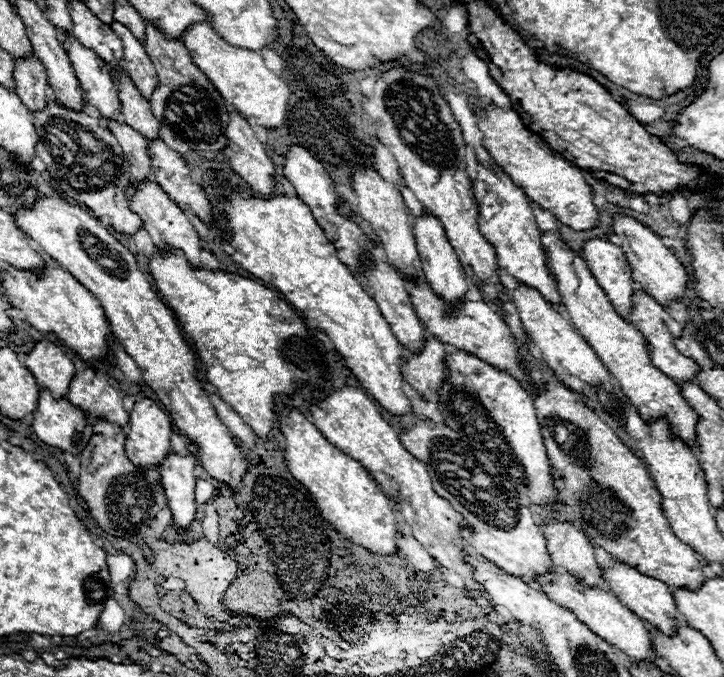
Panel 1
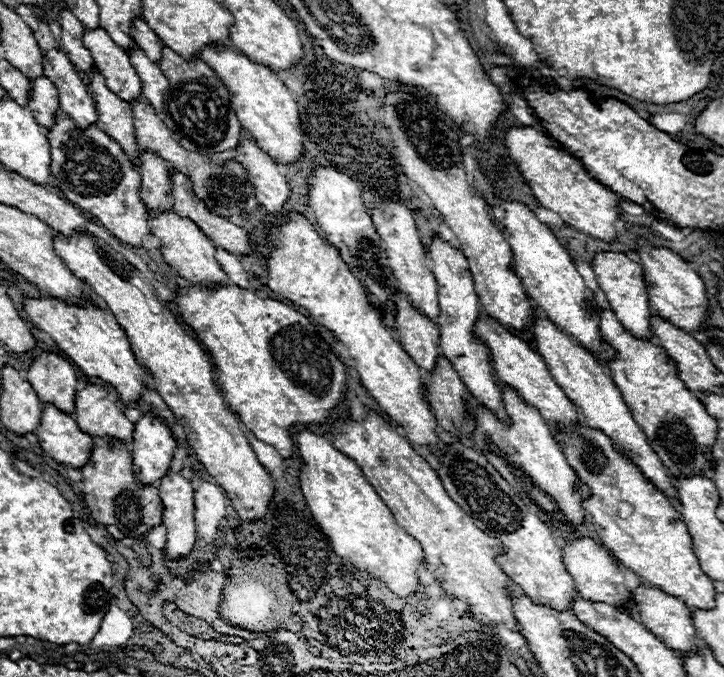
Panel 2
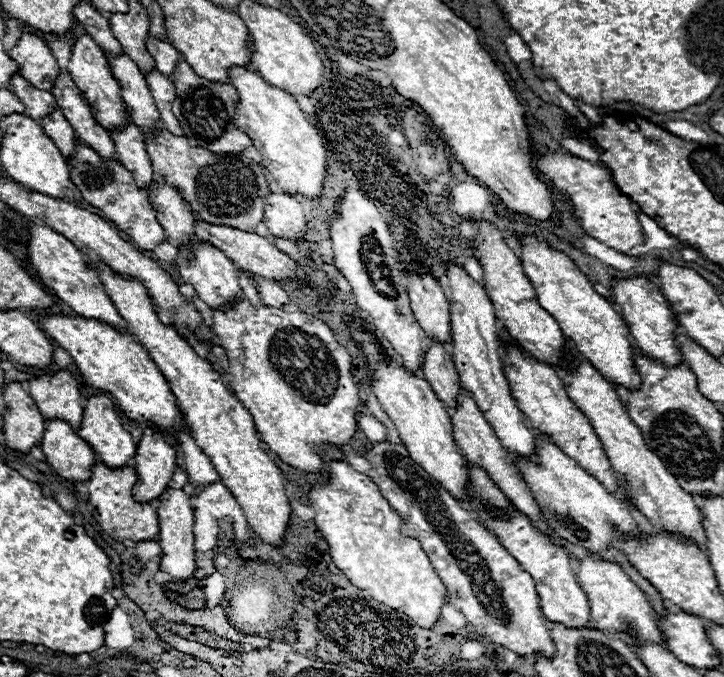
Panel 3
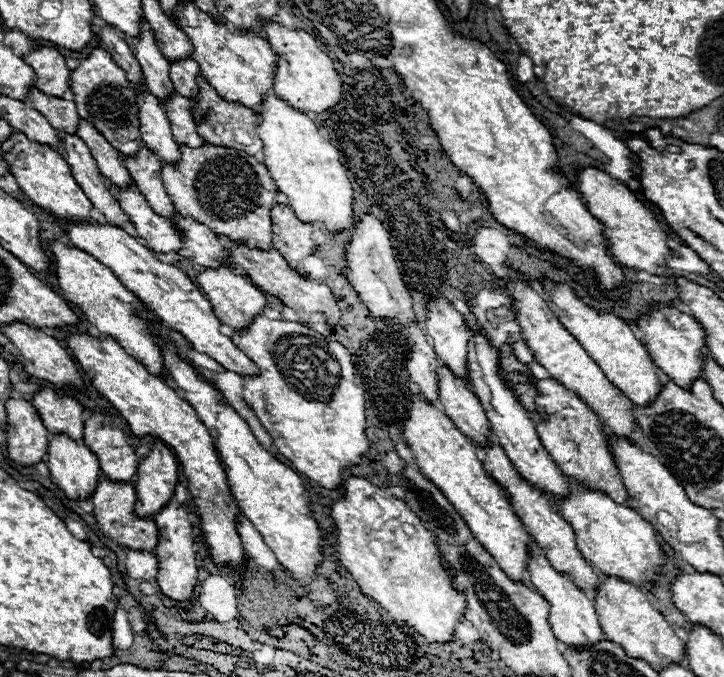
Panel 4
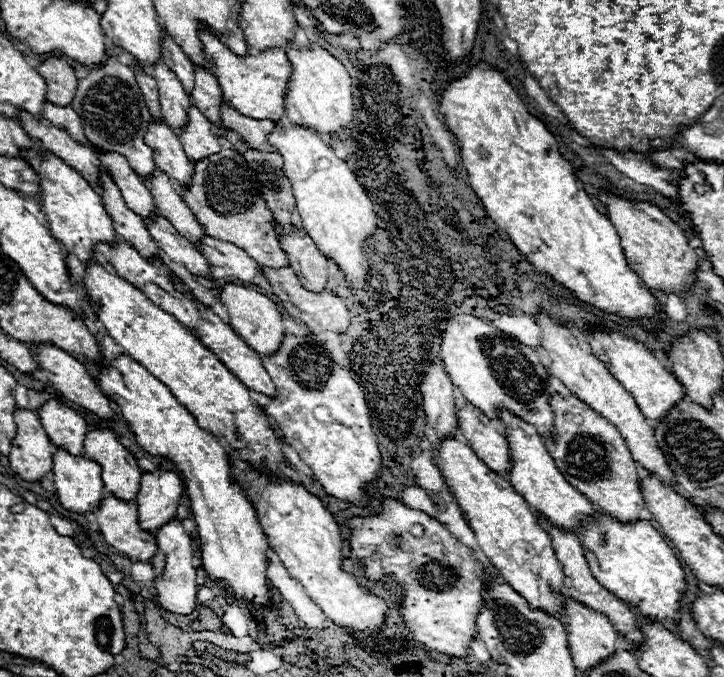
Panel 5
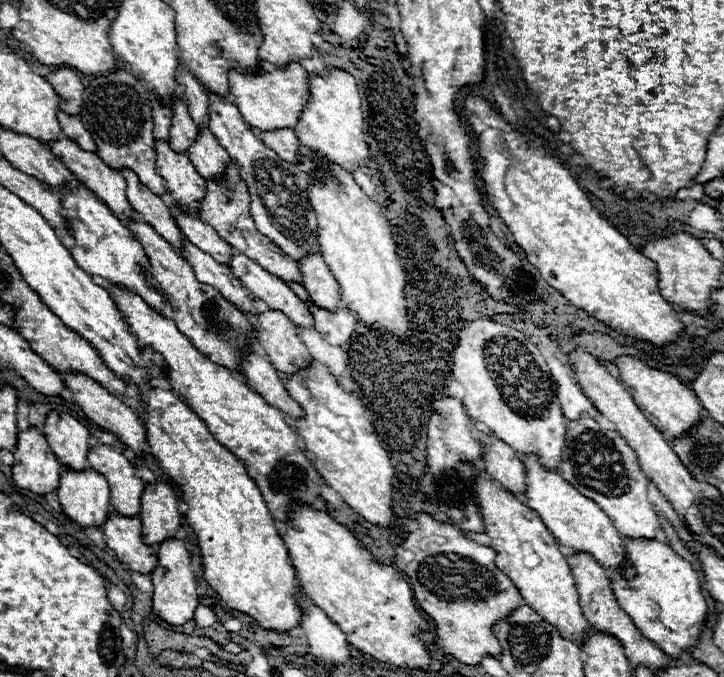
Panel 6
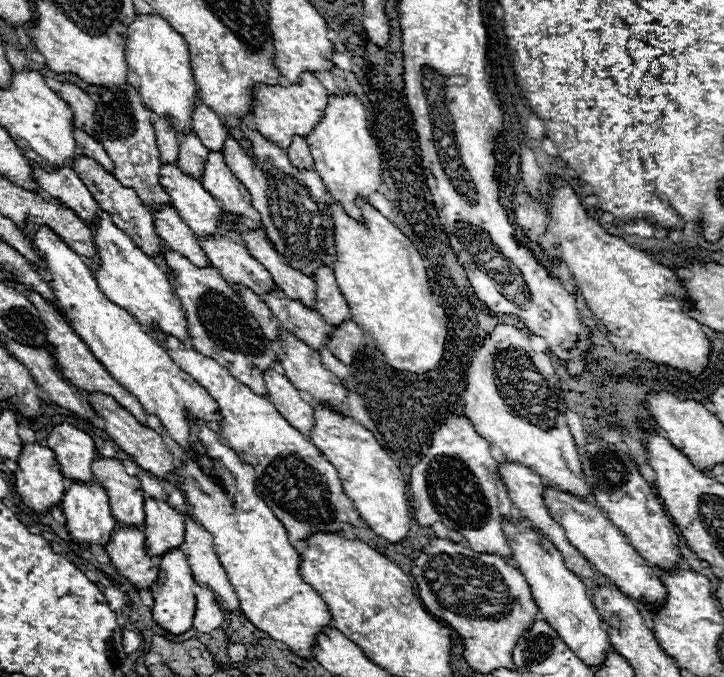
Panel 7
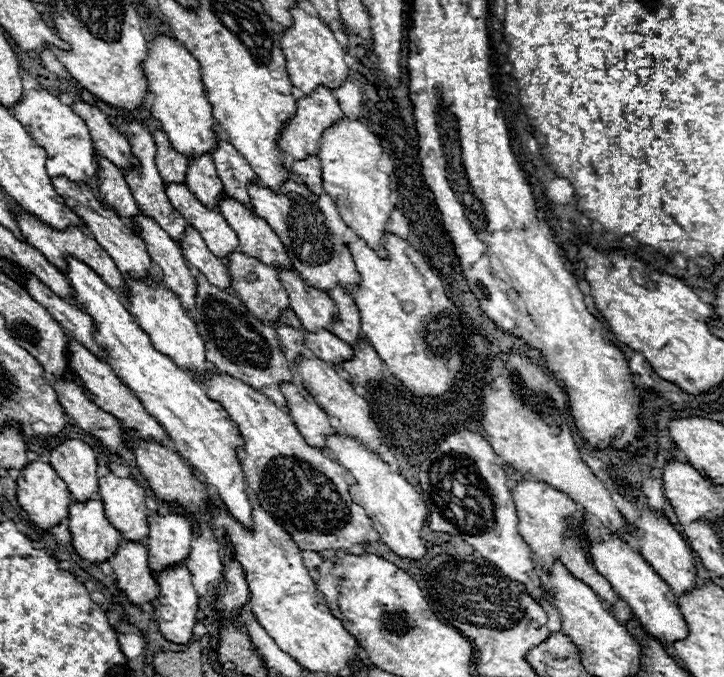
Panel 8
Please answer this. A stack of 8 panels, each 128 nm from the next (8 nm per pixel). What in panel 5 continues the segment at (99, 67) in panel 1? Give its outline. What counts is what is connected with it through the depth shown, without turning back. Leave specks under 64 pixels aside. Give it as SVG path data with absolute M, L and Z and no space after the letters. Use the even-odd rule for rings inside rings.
M154 170L148 178L144 178L144 184L148 186L154 204L158 208L158 214L162 218L166 218L168 222L172 222L172 226L192 244L200 240L200 236L204 234L202 226L196 222L196 218L192 216L192 212L188 210L188 206L184 202L180 202L178 190L174 186L174 182L160 170Z

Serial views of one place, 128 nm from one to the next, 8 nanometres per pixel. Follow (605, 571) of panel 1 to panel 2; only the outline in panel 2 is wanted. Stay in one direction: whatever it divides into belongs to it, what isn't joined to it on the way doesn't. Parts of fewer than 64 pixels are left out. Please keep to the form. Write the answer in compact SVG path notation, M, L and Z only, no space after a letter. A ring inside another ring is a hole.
M640 584L638 588L632 588L632 600L634 600L634 608L638 612L638 620L646 628L650 628L656 636L660 636L660 640L664 640L664 644L668 644L668 648L680 650L680 652L690 652L692 648L696 648L696 644L700 644L700 640L696 638L696 630L692 626L692 614L688 610L688 606L682 604L678 598L668 596L660 588L648 588L648 586Z

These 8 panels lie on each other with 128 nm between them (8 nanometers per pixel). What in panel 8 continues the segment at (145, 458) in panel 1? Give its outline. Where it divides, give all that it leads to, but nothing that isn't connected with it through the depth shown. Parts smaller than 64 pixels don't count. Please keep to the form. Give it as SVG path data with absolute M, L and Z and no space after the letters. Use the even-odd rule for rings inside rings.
M156 514L148 518L148 562L154 572L184 562L190 552L192 522L182 514Z

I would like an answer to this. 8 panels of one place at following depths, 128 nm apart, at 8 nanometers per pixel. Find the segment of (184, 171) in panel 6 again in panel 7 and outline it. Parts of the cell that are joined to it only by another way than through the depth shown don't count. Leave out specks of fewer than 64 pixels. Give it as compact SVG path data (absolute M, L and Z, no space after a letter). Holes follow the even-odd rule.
M162 164L160 184L170 194L172 206L186 220L192 232L198 236L228 232L228 228L218 222L222 212L218 200L214 200L196 178L182 172L176 164Z

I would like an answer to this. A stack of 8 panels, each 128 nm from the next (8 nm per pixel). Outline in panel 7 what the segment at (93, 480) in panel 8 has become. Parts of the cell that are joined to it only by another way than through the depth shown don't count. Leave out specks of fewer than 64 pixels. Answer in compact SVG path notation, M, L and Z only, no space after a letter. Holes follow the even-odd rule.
M62 422L50 430L46 444L54 452L62 468L62 474L68 480L80 480L80 482L92 480L90 464L96 458L92 436L88 436L86 432L78 430L68 422Z

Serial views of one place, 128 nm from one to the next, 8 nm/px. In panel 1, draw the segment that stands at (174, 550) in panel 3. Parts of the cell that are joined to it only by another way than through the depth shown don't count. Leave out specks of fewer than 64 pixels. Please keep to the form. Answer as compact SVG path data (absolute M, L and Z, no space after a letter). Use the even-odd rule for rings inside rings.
M170 452L160 466L162 472L162 488L168 500L168 506L174 516L174 524L186 528L196 514L196 498L194 498L194 476L196 456L194 454L174 454Z

